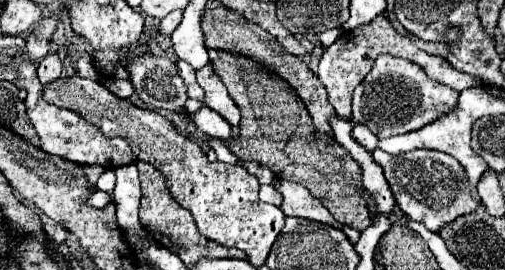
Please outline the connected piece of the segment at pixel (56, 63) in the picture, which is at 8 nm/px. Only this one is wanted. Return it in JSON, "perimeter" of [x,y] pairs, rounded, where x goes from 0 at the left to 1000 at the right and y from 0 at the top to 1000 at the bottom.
{"perimeter":[[[99,193],[79,237],[75,237],[75,289],[83,311],[95,311],[111,296],[123,267],[123,222],[115,215],[111,193]]]}

